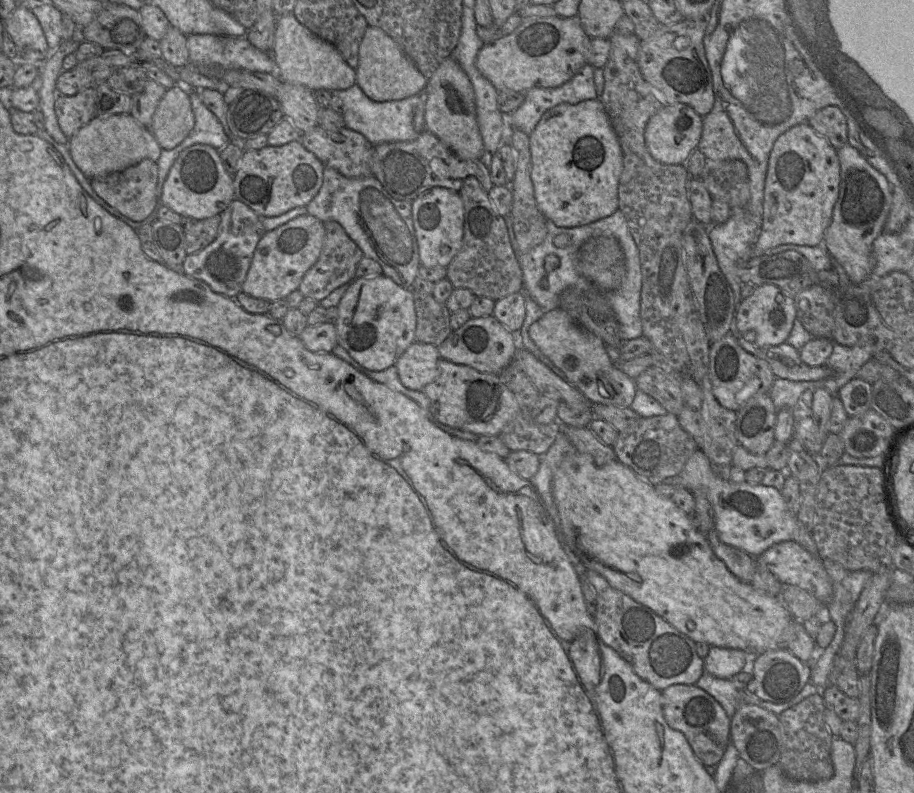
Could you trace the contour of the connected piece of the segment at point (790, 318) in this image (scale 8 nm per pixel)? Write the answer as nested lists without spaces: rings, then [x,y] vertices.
[[[771,284],[757,286],[747,298],[741,300],[734,317],[734,327],[745,340],[758,347],[779,346],[787,342],[797,317],[794,297]]]

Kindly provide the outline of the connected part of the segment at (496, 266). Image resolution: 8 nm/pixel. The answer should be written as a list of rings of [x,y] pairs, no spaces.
[[[473,176],[464,180],[458,193],[464,209],[463,239],[460,250],[447,267],[446,278],[454,288],[465,288],[475,296],[495,301],[523,291],[522,271],[512,250],[505,220],[495,211],[488,193]]]

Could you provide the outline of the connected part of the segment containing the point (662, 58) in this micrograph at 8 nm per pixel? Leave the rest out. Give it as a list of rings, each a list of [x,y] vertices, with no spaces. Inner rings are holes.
[[[683,18],[674,24],[660,24],[647,40],[640,41],[638,56],[642,76],[665,104],[689,105],[702,117],[714,106],[713,79],[704,49],[706,27],[707,18]]]

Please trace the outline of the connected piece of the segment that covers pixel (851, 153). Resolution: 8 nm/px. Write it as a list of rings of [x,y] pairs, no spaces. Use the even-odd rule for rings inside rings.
[[[850,144],[839,148],[837,155],[841,170],[840,191],[823,245],[830,256],[842,265],[850,281],[859,284],[869,277],[873,269],[872,245],[882,233],[892,193],[887,179]]]

